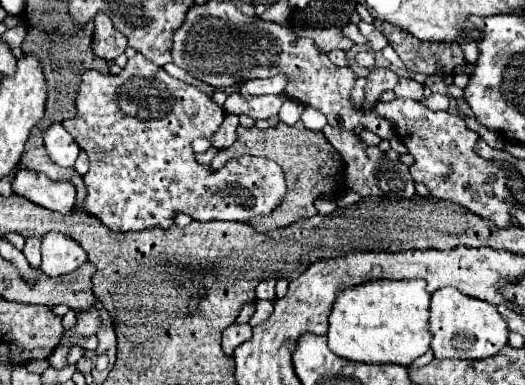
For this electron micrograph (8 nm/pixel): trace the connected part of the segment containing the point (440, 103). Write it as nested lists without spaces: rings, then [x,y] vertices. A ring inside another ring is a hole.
[[[445,94],[423,96],[419,102],[421,102],[425,108],[429,108],[429,110],[447,110],[447,106],[449,106],[449,98],[447,98]]]

